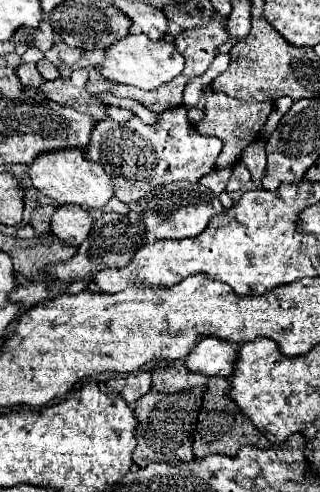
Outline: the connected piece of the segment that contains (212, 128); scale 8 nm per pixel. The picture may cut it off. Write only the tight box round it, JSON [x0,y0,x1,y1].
[195,86,273,170]

